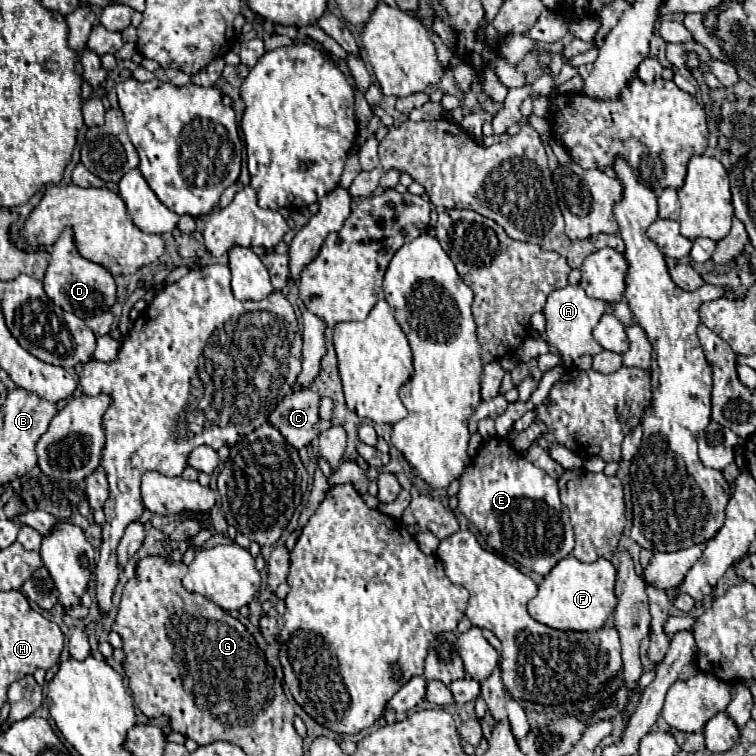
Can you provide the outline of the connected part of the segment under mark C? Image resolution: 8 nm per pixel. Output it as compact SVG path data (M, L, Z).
M297 390L277 404L269 416L269 424L299 450L319 436L319 402L321 398L315 390Z

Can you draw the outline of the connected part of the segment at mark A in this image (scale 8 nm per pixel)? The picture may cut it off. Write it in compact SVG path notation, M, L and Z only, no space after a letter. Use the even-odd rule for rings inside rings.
M565 286L565 288L559 288L555 292L551 292L547 296L547 304L543 308L545 312L545 318L547 318L547 338L549 338L549 344L555 346L561 356L565 360L575 360L579 358L581 354L599 354L603 348L595 342L593 338L593 328L597 326L597 322L601 320L603 312L605 312L605 304L601 300L593 300L585 294L585 290L581 286Z

